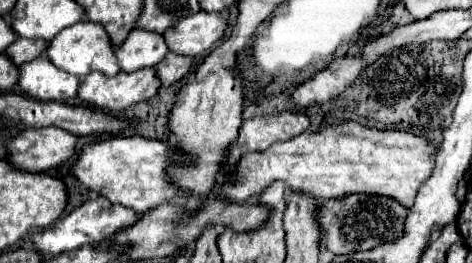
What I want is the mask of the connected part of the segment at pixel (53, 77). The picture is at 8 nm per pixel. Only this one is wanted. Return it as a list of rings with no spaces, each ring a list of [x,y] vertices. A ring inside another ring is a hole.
[[[45,54],[19,66],[19,86],[35,100],[75,100],[79,82],[83,82],[79,76],[59,70],[49,58],[45,58]]]

